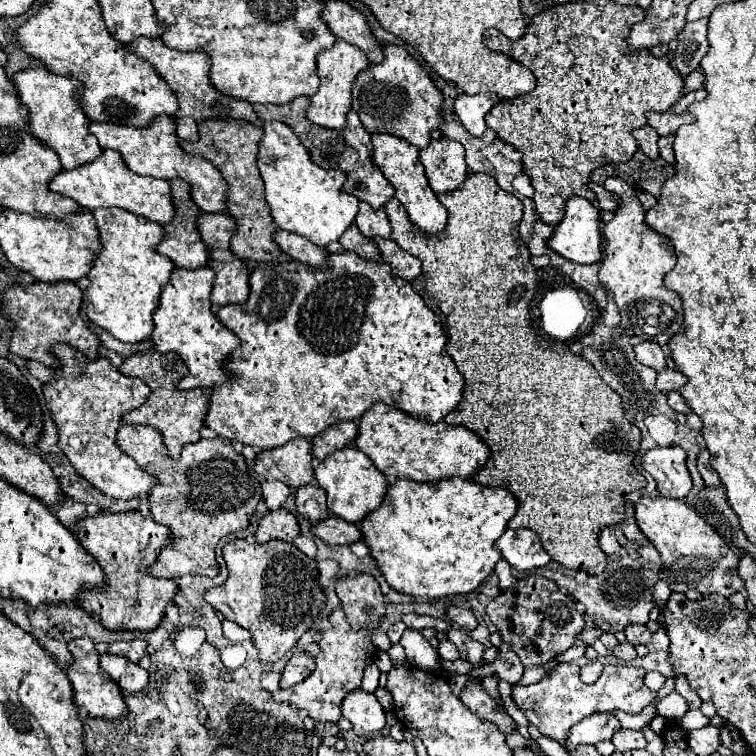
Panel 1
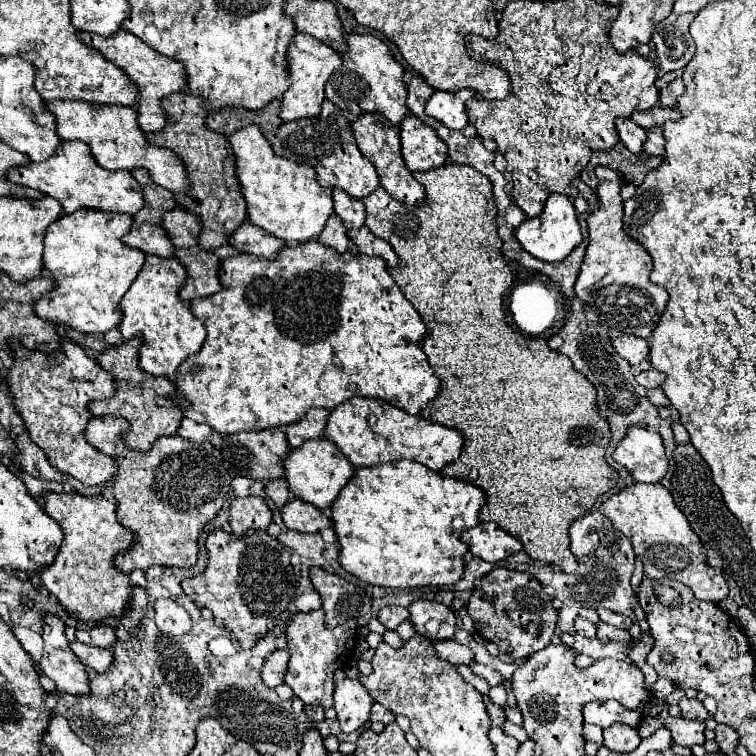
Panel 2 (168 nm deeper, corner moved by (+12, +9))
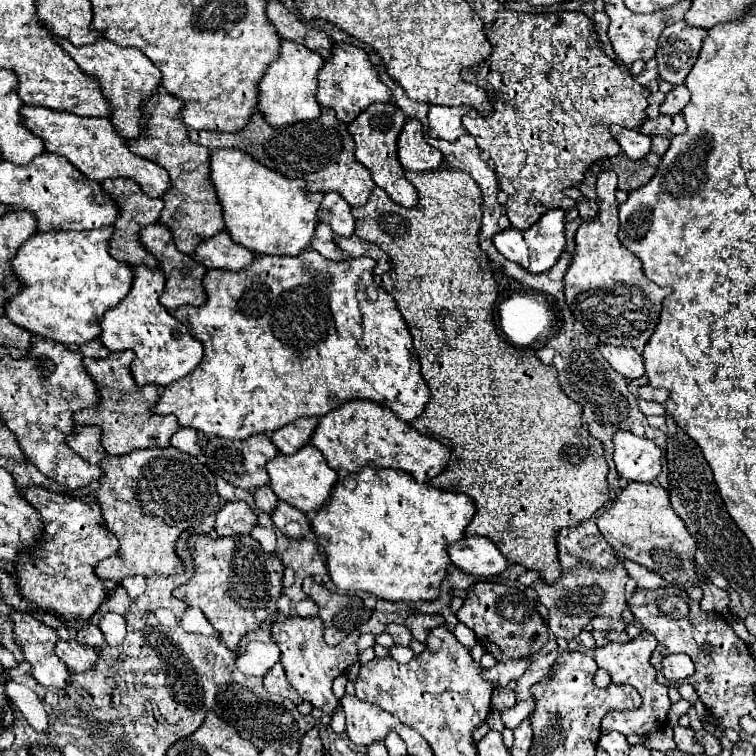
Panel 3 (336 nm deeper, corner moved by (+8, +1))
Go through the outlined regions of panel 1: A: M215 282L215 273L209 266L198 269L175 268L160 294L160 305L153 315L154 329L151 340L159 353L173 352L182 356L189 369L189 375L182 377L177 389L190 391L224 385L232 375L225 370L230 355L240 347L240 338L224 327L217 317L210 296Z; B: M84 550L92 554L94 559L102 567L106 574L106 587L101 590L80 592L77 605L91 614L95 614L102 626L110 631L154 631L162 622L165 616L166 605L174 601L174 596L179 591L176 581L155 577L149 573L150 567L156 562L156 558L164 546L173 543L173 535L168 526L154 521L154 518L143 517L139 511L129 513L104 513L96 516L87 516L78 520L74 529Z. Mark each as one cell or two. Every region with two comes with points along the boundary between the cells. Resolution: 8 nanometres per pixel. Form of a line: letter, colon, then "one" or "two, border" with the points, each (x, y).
A: one
B: one

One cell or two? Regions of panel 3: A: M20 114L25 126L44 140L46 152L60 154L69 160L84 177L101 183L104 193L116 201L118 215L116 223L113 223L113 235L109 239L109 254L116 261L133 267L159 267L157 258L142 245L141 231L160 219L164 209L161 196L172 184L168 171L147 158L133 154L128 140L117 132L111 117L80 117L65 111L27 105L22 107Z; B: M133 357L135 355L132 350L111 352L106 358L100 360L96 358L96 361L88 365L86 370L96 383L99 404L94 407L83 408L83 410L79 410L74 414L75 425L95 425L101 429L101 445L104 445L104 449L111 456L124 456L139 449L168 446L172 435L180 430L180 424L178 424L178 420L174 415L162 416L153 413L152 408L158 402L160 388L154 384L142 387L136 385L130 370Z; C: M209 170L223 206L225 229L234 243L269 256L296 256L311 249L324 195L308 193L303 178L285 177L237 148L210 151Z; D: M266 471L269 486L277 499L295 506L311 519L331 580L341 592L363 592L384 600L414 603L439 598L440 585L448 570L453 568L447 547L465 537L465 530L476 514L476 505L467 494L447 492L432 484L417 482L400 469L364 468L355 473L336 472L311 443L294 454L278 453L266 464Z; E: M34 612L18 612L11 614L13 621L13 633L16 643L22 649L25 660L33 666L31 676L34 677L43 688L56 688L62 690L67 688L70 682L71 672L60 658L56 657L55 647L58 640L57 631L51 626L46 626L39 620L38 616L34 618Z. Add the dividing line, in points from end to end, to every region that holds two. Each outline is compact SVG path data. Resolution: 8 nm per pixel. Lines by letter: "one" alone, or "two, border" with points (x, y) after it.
A: two, border (100, 182), (107, 178), (130, 177), (145, 193), (153, 197), (160, 197)
B: one
C: one
D: two, border (340, 473), (327, 501), (316, 511), (312, 519)
E: one

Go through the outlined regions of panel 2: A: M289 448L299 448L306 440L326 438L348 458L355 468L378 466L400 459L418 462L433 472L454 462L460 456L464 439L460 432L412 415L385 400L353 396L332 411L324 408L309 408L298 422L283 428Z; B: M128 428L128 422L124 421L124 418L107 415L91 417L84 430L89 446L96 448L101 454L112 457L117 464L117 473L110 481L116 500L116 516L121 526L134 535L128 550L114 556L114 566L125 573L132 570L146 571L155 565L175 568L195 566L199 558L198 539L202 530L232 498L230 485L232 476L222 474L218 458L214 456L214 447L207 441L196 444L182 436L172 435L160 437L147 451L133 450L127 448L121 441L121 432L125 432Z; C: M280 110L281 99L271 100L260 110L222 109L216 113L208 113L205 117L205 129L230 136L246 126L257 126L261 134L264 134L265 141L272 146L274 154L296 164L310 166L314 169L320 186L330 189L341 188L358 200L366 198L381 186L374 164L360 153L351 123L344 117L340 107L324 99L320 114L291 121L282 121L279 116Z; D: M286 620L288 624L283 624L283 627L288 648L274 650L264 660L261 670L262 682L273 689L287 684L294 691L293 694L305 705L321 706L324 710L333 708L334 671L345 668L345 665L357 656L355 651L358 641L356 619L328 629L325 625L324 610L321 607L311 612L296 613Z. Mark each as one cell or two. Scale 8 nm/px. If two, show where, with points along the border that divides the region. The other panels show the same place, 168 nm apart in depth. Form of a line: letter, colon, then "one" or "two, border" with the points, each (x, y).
A: two, border (330, 411), (323, 427), (323, 436)
B: one
C: one
D: two, border (287, 648), (288, 660), (283, 678), (285, 683)

